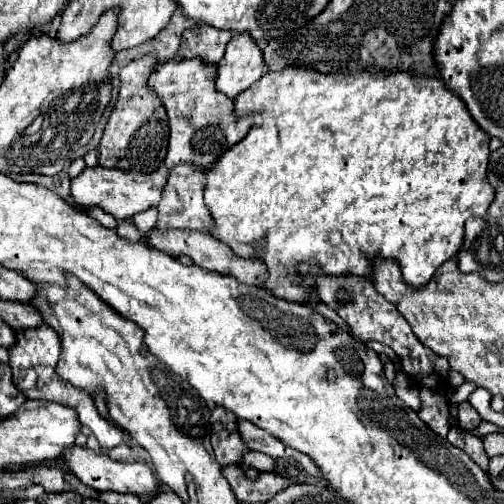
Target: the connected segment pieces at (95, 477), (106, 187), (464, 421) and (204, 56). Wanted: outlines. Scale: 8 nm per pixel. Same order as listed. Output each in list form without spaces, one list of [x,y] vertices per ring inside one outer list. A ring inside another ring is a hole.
[[[73,446],[71,450],[65,450],[63,452],[63,458],[61,458],[69,470],[81,480],[85,482],[87,486],[99,490],[99,492],[131,492],[131,494],[137,494],[137,496],[143,496],[143,494],[151,494],[155,492],[157,488],[157,478],[153,474],[153,470],[147,466],[147,464],[127,464],[127,462],[115,462],[111,460],[107,454],[95,454],[91,448],[87,446]]]
[[[87,166],[77,178],[71,180],[71,192],[69,196],[73,198],[73,204],[79,208],[95,208],[99,206],[103,212],[111,214],[117,220],[131,218],[133,214],[145,212],[151,206],[159,204],[161,188],[167,182],[167,168],[161,166],[159,170],[151,174],[139,174],[131,170],[113,170],[113,168],[103,168],[103,166]]]
[[[465,400],[465,402],[461,402],[461,406],[459,406],[459,420],[461,420],[461,428],[471,430],[471,428],[477,428],[477,426],[479,426],[481,416],[479,416],[479,412]]]
[[[195,24],[181,36],[181,54],[183,58],[201,58],[205,64],[217,64],[231,38],[233,34],[229,30]]]

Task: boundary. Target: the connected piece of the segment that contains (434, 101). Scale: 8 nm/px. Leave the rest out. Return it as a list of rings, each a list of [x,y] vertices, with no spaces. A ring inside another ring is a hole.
[[[287,68],[281,72],[267,72],[251,90],[245,90],[235,98],[235,116],[251,116],[261,114],[263,124],[253,126],[249,134],[231,146],[225,154],[221,154],[213,166],[199,168],[205,174],[205,204],[213,218],[211,236],[219,242],[231,246],[231,250],[241,258],[257,258],[265,262],[267,266],[267,280],[263,284],[263,290],[271,292],[275,298],[311,306],[309,296],[317,292],[315,276],[327,274],[327,276],[359,276],[373,282],[373,266],[371,260],[377,258],[389,258],[395,260],[401,266],[403,278],[411,288],[425,286],[433,272],[453,258],[463,244],[463,232],[465,232],[465,220],[469,216],[485,216],[489,204],[493,202],[495,190],[491,190],[491,184],[487,182],[487,160],[489,160],[489,138],[475,126],[475,120],[471,114],[467,114],[467,108],[463,106],[463,100],[455,96],[443,80],[439,78],[407,78],[407,74],[319,74],[313,70],[299,70],[299,68]]]

